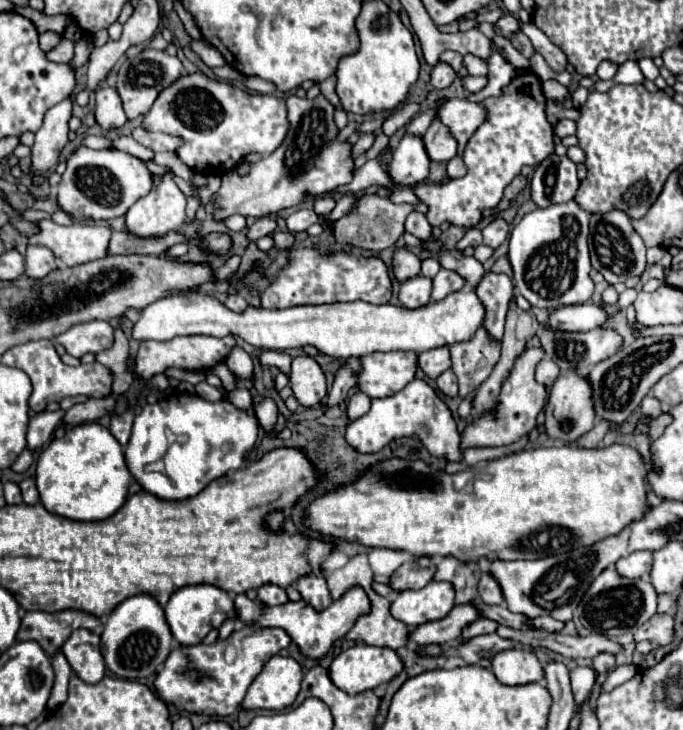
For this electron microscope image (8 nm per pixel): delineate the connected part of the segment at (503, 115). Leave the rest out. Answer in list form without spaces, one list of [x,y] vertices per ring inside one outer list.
[[[532,73],[526,77],[516,77],[506,89],[502,97],[486,99],[482,105],[488,109],[488,121],[472,135],[464,149],[464,163],[468,173],[462,179],[452,179],[444,185],[430,187],[418,184],[413,188],[414,193],[430,207],[426,219],[430,225],[442,225],[444,221],[462,227],[474,227],[482,219],[482,209],[498,207],[502,199],[504,187],[520,173],[524,165],[536,167],[548,155],[554,153],[552,141],[552,127],[546,119],[546,99],[542,89],[536,91],[532,97],[532,89],[522,87],[520,91],[514,89],[518,83],[540,83]]]

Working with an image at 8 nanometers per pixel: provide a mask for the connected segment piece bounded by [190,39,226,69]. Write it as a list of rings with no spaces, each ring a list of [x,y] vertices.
[[[192,39],[190,41],[190,49],[210,67],[210,69],[214,69],[214,67],[222,67],[226,61],[224,61],[224,57],[212,47],[212,45],[208,45],[208,43],[204,43],[204,39]]]

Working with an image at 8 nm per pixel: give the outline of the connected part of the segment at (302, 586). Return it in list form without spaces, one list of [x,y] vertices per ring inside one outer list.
[[[304,575],[300,577],[294,587],[300,591],[302,599],[306,603],[310,603],[314,609],[322,611],[326,609],[330,603],[332,603],[332,597],[330,597],[330,591],[326,587],[326,579],[322,575]]]

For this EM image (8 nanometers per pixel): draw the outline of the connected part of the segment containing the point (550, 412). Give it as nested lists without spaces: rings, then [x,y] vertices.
[[[576,371],[560,375],[554,381],[546,403],[546,433],[552,439],[562,439],[570,443],[580,435],[588,433],[594,427],[594,421],[596,421],[596,411],[592,407],[592,383],[588,383],[588,375]]]

